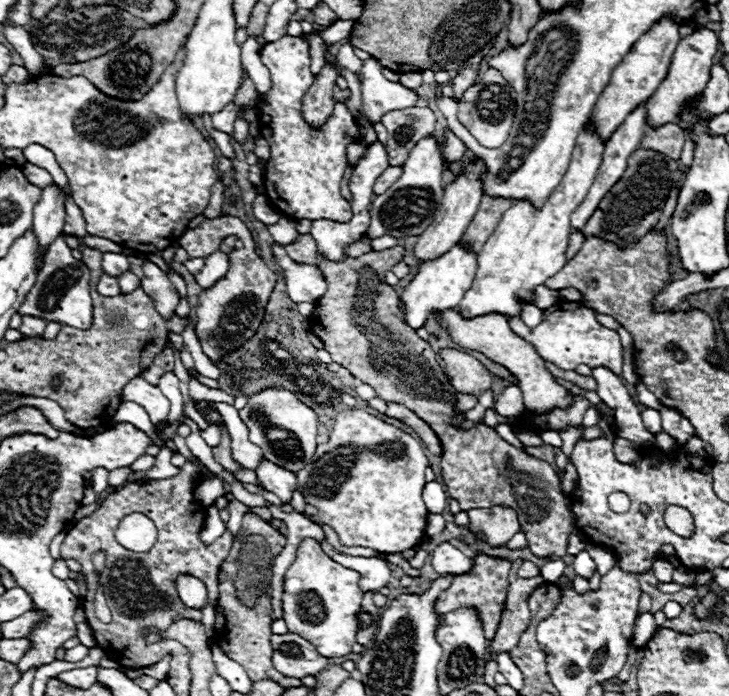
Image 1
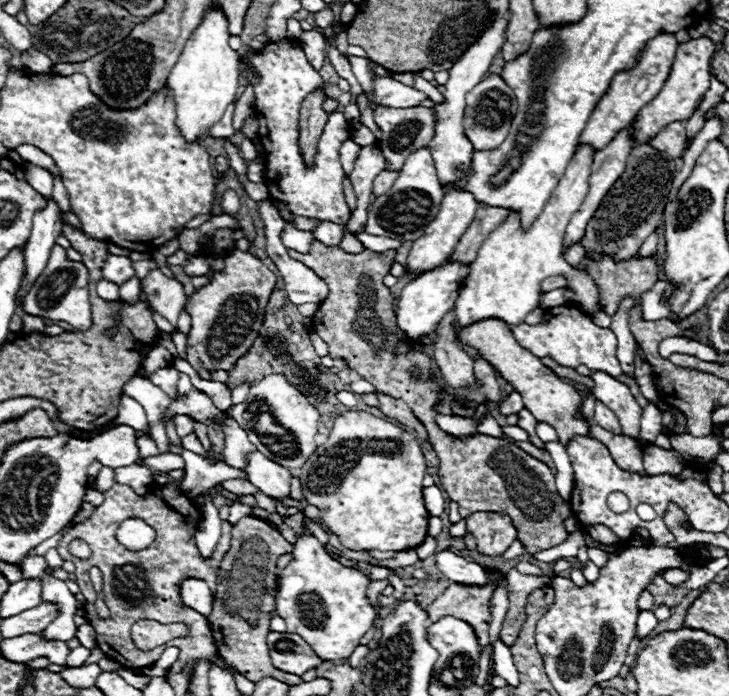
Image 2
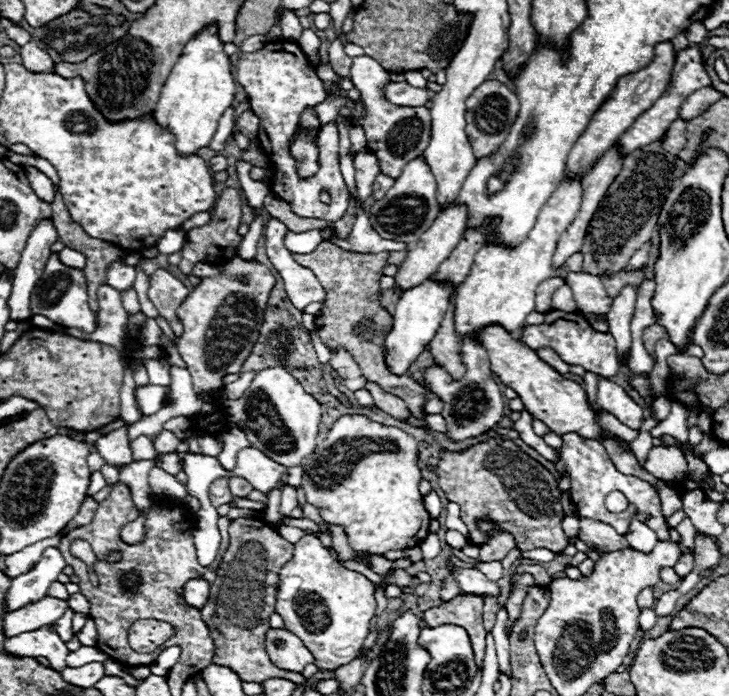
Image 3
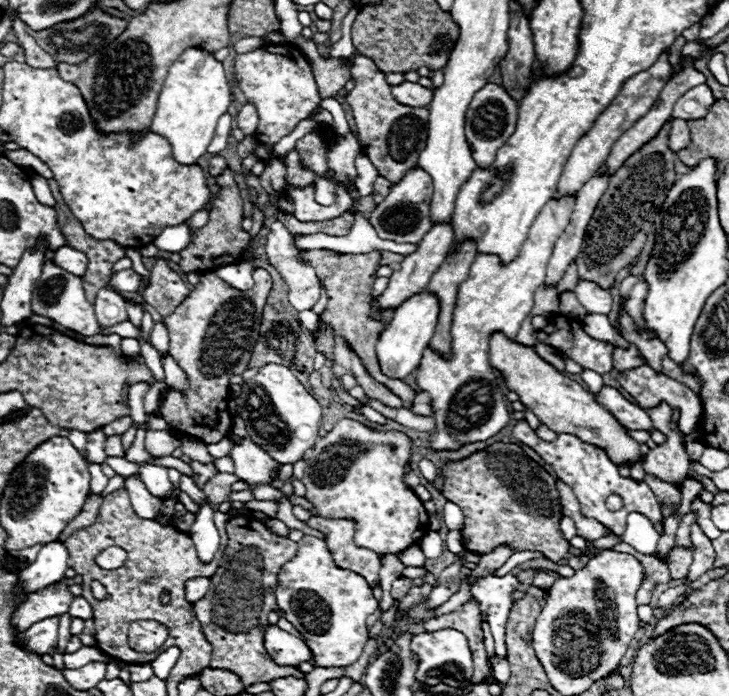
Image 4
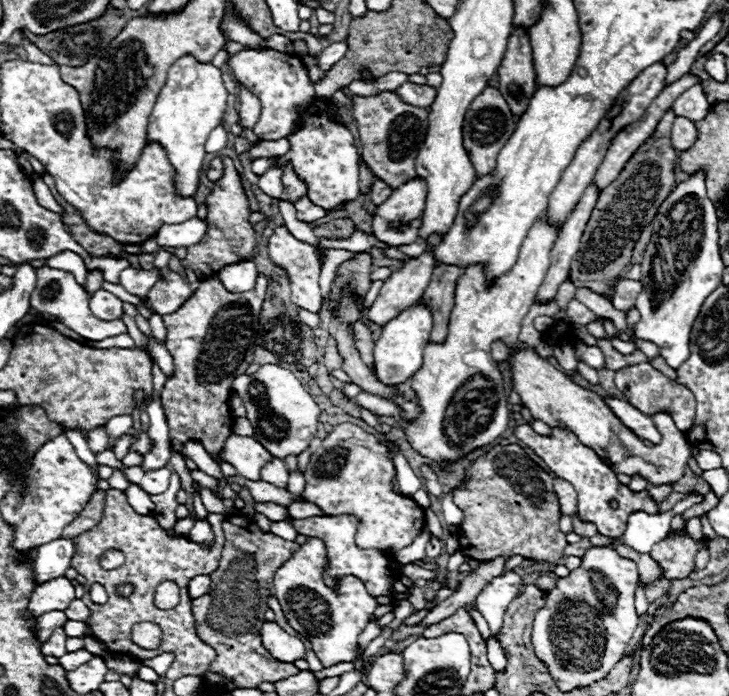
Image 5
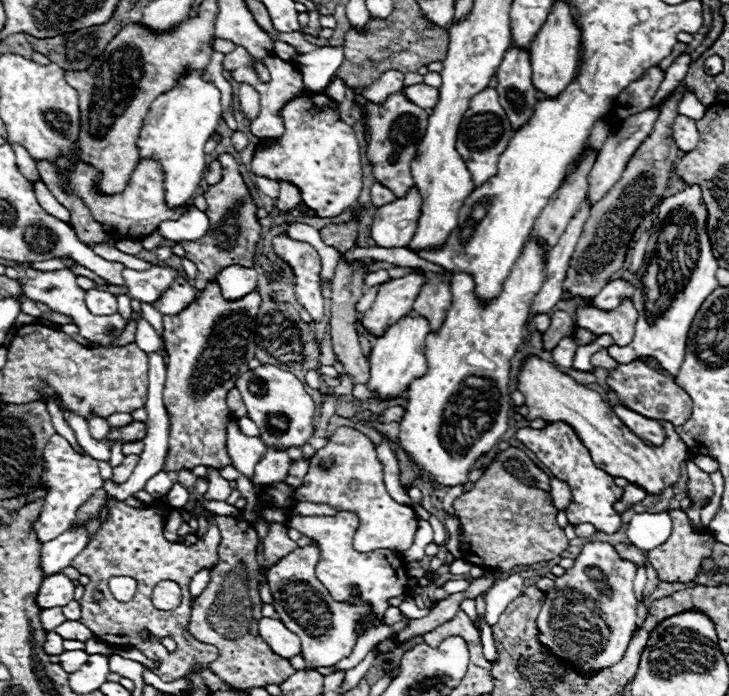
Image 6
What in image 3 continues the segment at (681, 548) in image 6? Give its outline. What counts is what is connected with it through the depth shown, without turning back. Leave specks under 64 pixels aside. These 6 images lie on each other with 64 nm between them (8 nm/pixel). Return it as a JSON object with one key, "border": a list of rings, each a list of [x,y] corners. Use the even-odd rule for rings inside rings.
{"border":[[[682,554],[680,558],[678,558],[680,562],[676,562],[672,568],[674,568],[674,572],[678,574],[678,576],[686,576],[686,574],[690,574],[690,570],[692,570],[692,566],[694,566],[694,558],[692,558],[692,554]]]}

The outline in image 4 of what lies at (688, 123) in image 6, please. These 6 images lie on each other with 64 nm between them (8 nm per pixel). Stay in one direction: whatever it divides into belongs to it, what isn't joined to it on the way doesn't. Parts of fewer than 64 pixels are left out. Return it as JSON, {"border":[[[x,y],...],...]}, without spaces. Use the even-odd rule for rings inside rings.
{"border":[[[674,118],[668,144],[670,144],[670,148],[674,152],[680,152],[680,150],[684,150],[690,144],[690,128],[688,128],[688,122],[686,120]]]}

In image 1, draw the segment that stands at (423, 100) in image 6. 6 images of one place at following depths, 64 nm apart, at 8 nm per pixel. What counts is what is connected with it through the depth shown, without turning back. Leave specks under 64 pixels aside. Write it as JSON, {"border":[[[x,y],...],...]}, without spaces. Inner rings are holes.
{"border":[[[374,58],[364,60],[362,66],[362,104],[364,104],[364,114],[370,122],[378,122],[384,112],[390,110],[402,110],[414,106],[420,96],[402,86],[400,82],[390,82],[382,76],[382,64]]]}

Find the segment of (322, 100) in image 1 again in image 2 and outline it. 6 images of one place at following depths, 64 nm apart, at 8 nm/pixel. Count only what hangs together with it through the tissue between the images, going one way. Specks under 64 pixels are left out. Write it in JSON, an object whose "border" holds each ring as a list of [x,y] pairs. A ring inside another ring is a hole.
{"border":[[[314,92],[306,96],[302,102],[300,114],[300,150],[302,158],[306,158],[306,166],[314,166],[314,154],[318,150],[318,138],[322,128],[328,120],[328,114],[322,110],[322,100],[326,98],[324,92]]]}

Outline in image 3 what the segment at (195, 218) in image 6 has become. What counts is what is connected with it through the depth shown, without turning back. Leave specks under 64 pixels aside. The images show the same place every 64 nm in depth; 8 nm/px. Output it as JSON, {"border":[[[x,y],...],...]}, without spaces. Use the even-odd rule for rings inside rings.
{"border":[[[182,228],[178,230],[168,230],[164,236],[162,236],[162,242],[158,242],[158,252],[162,254],[174,254],[174,252],[180,252],[182,246],[186,242],[186,232]]]}

